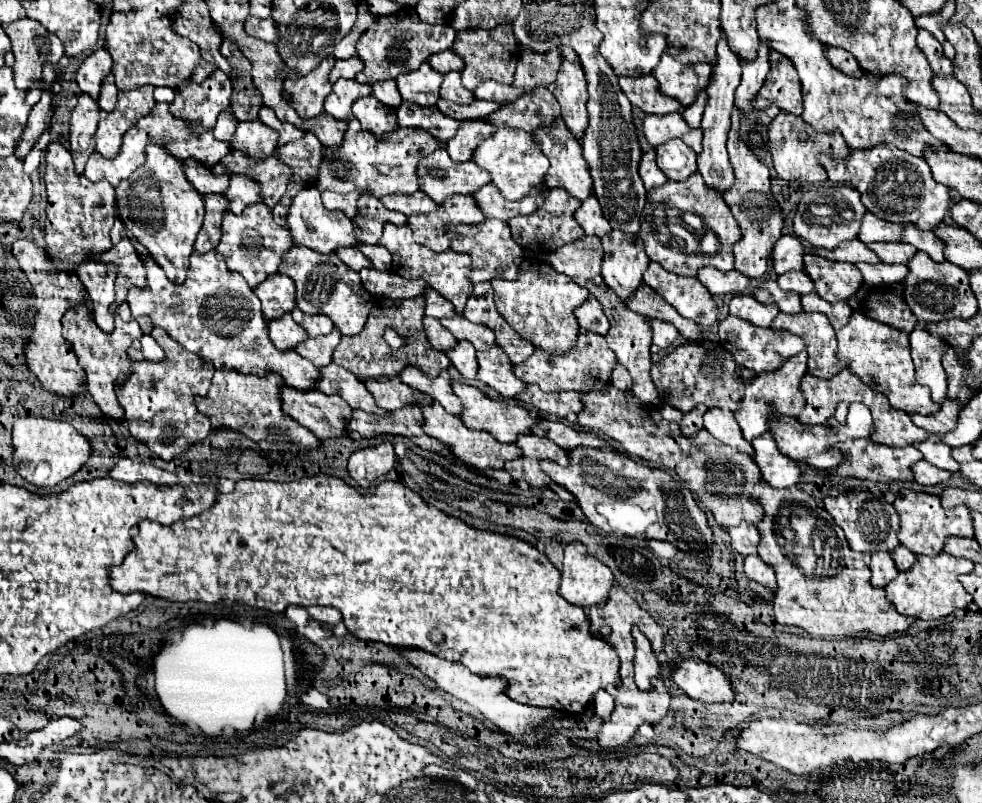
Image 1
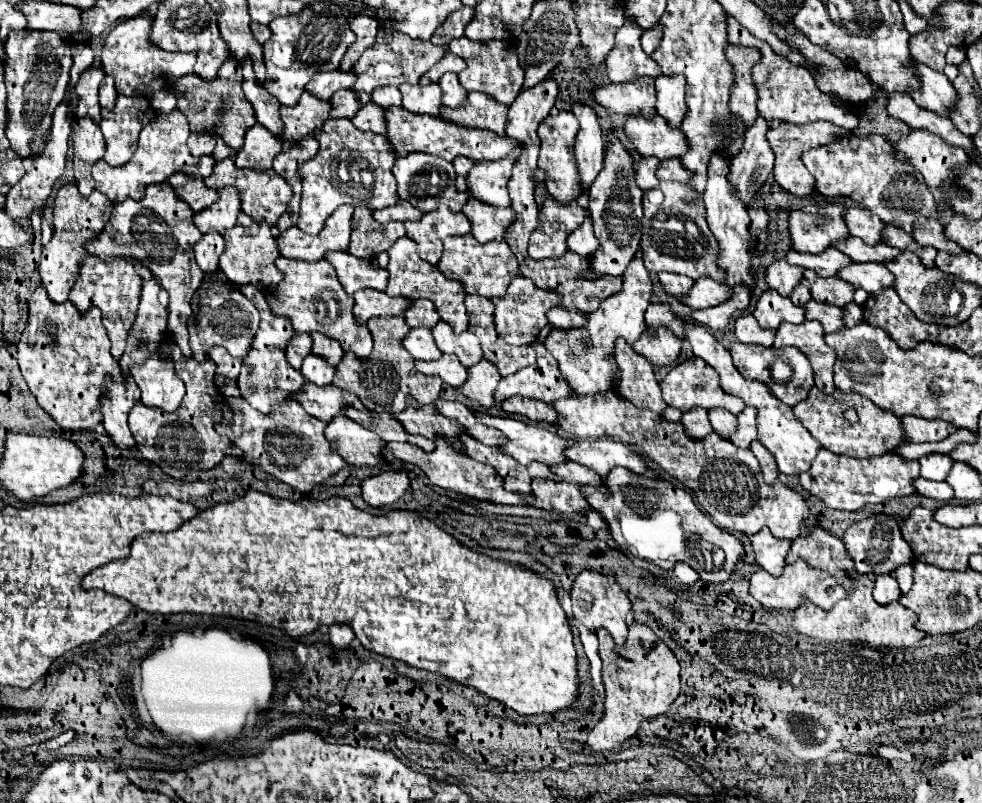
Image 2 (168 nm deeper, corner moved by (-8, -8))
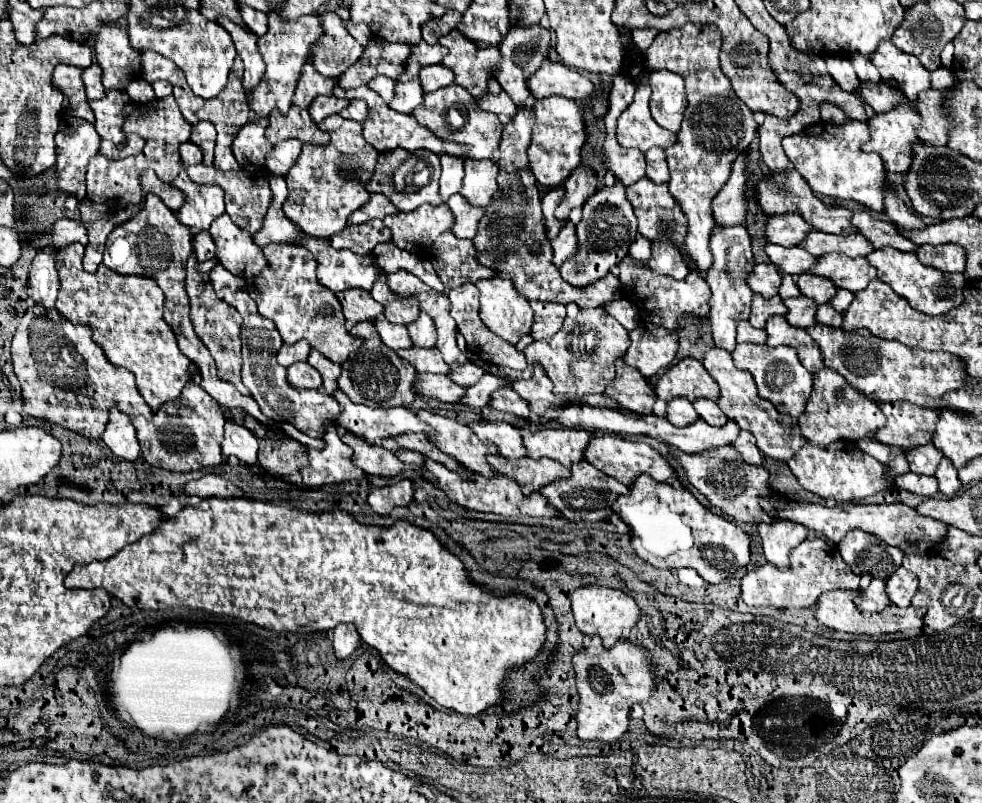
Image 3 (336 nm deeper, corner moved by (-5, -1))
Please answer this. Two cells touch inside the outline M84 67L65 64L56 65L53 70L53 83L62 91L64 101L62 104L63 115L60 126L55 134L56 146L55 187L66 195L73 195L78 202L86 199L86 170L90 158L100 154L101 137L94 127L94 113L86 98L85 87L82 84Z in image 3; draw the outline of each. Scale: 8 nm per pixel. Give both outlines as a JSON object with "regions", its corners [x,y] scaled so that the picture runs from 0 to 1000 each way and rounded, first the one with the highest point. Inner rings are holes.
{"regions":[[[[57,81],[54,87],[54,103],[65,120],[64,141],[66,143],[72,142],[74,146],[87,148],[96,154],[96,141],[84,105],[85,88],[86,83]]],[[[72,142],[62,143],[61,157],[56,167],[57,182],[56,233],[67,243],[74,243],[79,252],[88,248],[88,212],[92,197],[102,192],[103,171],[99,167],[96,154]]]]}

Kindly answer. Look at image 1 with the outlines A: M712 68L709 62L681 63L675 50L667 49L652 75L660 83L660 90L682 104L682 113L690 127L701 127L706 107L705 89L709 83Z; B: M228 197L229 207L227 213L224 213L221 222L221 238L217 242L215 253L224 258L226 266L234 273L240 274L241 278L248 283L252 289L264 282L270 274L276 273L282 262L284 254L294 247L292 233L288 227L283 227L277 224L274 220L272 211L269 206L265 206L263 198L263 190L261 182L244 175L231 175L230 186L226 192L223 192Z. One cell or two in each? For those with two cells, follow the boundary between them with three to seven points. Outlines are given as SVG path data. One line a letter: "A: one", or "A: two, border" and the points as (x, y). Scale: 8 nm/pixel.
A: two, border (704, 90), (698, 94), (694, 101), (682, 108)
B: two, border (262, 204), (248, 205), (239, 214), (228, 211)

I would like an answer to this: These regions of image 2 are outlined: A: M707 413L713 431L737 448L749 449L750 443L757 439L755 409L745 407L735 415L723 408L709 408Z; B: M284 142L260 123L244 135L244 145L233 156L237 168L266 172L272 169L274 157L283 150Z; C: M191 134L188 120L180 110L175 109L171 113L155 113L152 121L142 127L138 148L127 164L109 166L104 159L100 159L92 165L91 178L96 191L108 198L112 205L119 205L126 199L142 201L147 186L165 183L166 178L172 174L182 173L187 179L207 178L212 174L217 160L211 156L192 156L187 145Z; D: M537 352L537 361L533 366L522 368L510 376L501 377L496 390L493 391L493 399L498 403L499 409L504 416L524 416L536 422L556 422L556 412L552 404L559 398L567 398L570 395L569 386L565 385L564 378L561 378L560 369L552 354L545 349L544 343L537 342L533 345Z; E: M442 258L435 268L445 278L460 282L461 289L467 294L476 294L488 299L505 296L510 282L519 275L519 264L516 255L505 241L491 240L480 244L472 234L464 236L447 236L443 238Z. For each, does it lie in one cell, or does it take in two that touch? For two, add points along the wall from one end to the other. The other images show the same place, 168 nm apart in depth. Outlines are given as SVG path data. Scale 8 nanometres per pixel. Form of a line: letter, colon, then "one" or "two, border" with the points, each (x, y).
A: two, border (737, 415), (735, 429), (724, 437)
B: one
C: one
D: two, border (498, 404), (507, 397), (524, 396), (540, 399), (551, 405)
E: one

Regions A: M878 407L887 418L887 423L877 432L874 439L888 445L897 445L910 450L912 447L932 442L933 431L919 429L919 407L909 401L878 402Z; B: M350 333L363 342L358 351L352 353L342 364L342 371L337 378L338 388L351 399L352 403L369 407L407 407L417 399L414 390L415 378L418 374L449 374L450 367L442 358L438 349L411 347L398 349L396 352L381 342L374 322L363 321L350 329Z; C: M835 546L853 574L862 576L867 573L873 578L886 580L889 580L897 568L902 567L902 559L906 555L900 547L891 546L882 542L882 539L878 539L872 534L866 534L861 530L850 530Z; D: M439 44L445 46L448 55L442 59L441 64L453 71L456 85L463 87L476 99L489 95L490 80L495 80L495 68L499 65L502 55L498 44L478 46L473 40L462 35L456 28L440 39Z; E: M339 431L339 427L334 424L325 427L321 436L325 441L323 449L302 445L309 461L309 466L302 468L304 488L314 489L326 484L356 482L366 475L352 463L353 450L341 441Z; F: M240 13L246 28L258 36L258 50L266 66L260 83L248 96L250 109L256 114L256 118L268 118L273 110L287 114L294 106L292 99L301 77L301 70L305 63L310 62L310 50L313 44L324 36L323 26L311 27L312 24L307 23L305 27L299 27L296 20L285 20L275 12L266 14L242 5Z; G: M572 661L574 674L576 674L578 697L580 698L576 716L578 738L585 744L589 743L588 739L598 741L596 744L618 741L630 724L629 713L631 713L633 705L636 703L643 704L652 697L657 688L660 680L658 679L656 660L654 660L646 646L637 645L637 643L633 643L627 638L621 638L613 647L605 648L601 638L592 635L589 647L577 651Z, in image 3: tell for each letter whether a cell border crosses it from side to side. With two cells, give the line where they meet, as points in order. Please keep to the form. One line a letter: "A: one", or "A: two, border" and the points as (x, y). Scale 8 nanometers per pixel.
A: one
B: two, border (396, 351), (407, 361), (418, 373)
C: one
D: one
E: one
F: two, border (268, 14), (266, 30), (258, 37)
G: one

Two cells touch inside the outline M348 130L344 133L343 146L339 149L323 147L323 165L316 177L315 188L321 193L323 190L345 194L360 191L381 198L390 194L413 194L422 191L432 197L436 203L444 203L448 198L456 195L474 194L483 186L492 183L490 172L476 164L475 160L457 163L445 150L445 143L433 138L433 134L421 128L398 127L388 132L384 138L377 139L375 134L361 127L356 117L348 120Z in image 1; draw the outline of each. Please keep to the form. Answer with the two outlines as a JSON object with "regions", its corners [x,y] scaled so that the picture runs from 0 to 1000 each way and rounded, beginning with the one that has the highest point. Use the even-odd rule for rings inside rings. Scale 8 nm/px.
{"regions":[[[[363,146],[354,149],[354,162],[350,166],[349,182],[345,186],[329,183],[329,205],[322,220],[321,234],[327,240],[329,237],[351,242],[367,238],[368,242],[376,240],[388,247],[397,242],[421,242],[428,238],[427,203],[440,189],[453,183],[447,173],[441,172],[441,167],[429,159],[405,158],[395,164],[391,172],[384,173],[382,167],[368,158]]],[[[453,183],[440,189],[427,203],[428,238],[440,245],[444,253],[452,253],[464,243],[483,242],[492,232],[501,228],[499,214],[485,204],[484,199],[465,203],[453,187]]]]}

